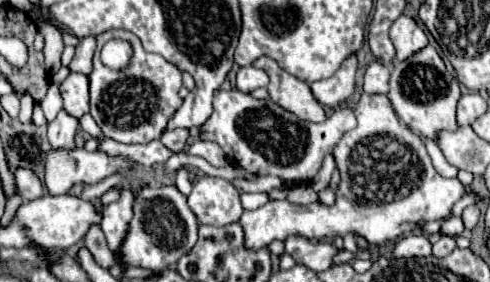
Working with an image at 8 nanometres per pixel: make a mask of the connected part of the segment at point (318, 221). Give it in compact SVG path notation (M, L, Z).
M361 94L357 106L357 128L347 132L339 144L335 146L333 154L337 160L337 168L341 170L341 184L337 188L337 200L333 206L323 206L321 202L299 206L291 204L287 200L271 200L257 210L245 210L241 216L241 226L245 230L245 244L251 250L259 250L267 244L271 244L275 238L285 240L289 234L299 234L305 238L333 238L333 236L345 236L349 232L363 236L369 244L383 244L387 240L395 240L403 234L417 232L421 224L429 220L445 220L451 216L453 204L465 194L465 186L459 182L459 178L443 178L437 174L437 170L431 164L431 158L425 150L425 144L419 134L405 128L399 118L395 116L395 110L387 96L383 94Z

